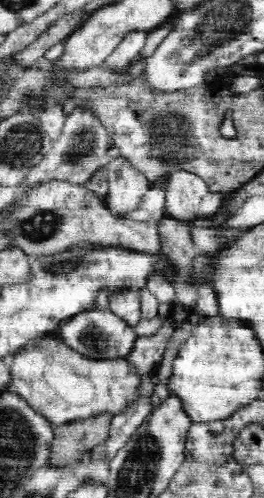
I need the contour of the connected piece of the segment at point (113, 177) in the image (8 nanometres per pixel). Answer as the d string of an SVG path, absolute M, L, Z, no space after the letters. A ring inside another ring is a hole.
M126 157L115 158L105 167L108 169L109 182L108 190L103 197L106 210L115 215L127 216L138 208L151 182Z

